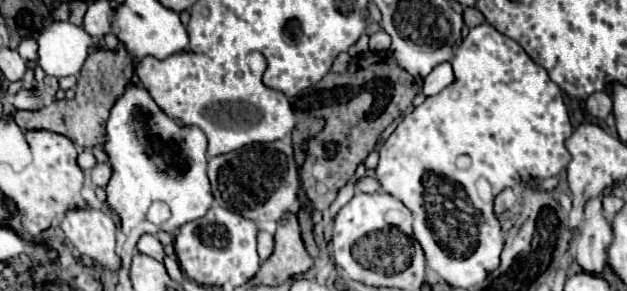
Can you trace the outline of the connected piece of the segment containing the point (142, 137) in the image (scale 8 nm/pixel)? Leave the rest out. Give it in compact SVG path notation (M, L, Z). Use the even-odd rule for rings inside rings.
M127 85L125 93L121 95L121 101L117 101L117 105L113 107L113 113L107 121L105 151L113 165L113 177L111 177L109 189L107 189L107 205L113 211L113 215L121 219L123 233L125 233L125 245L123 245L123 253L121 253L123 263L129 263L129 259L135 251L135 245L143 233L157 233L161 229L173 233L183 223L203 217L207 213L207 209L211 207L213 195L211 195L211 187L209 187L209 179L207 179L205 133L201 133L201 129L185 129L185 127L177 125L177 121L173 121L159 109L159 105L149 97L149 93L143 87ZM153 201L165 201L171 207L171 219L167 223L163 223L161 227L147 221L147 209L151 207Z

